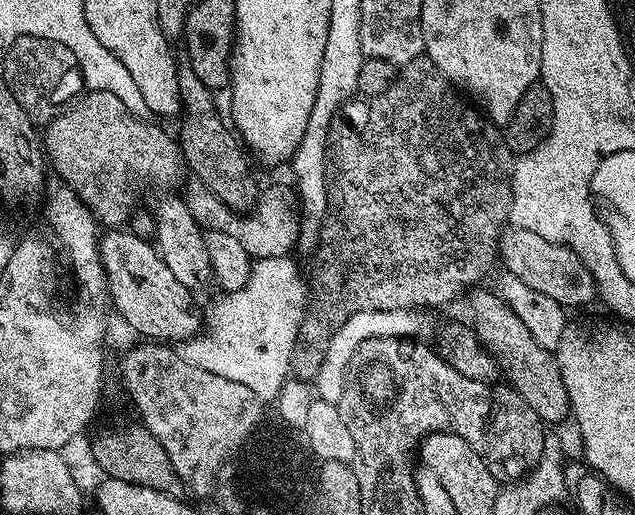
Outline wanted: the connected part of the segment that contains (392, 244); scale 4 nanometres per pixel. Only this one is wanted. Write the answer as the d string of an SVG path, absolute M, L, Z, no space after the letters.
M427 59L409 62L398 72L396 79L378 97L354 96L341 106L332 123L329 124L329 156L325 163L325 186L327 187L327 211L320 221L321 231L317 234L317 266L313 278L307 281L307 312L301 320L299 335L291 351L289 368L294 378L313 383L319 375L326 358L332 337L351 319L351 315L374 313L375 311L421 311L424 305L449 305L464 289L475 281L481 281L489 273L493 261L498 260L501 235L511 217L513 207L513 162L515 154L505 142L504 132L494 125L480 108L468 105L470 102L450 82L446 81Z

